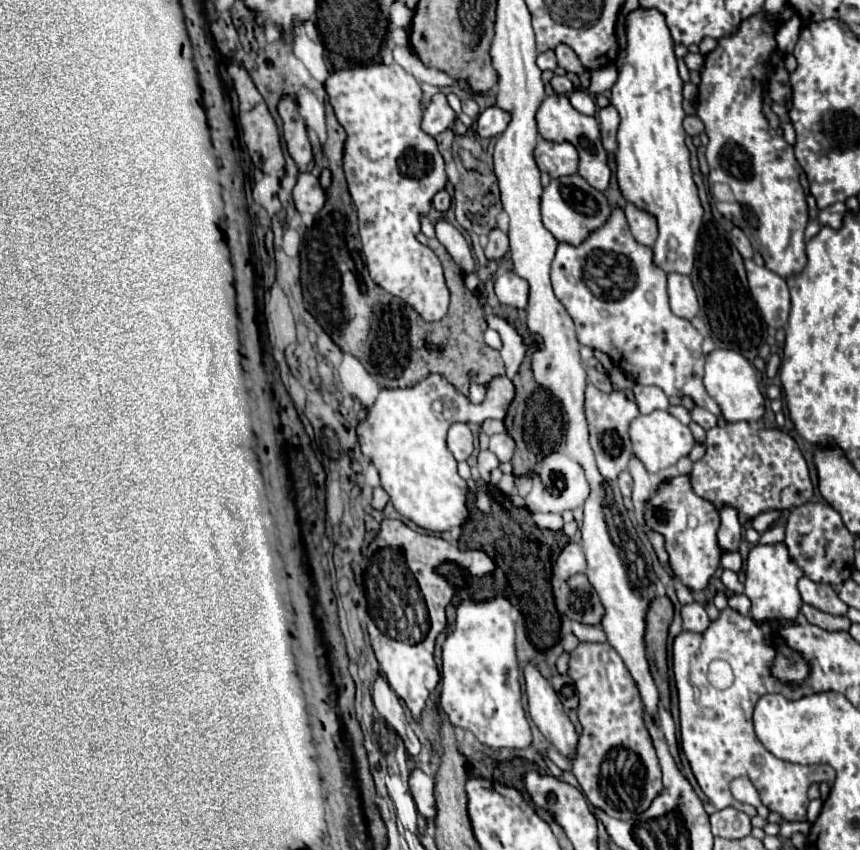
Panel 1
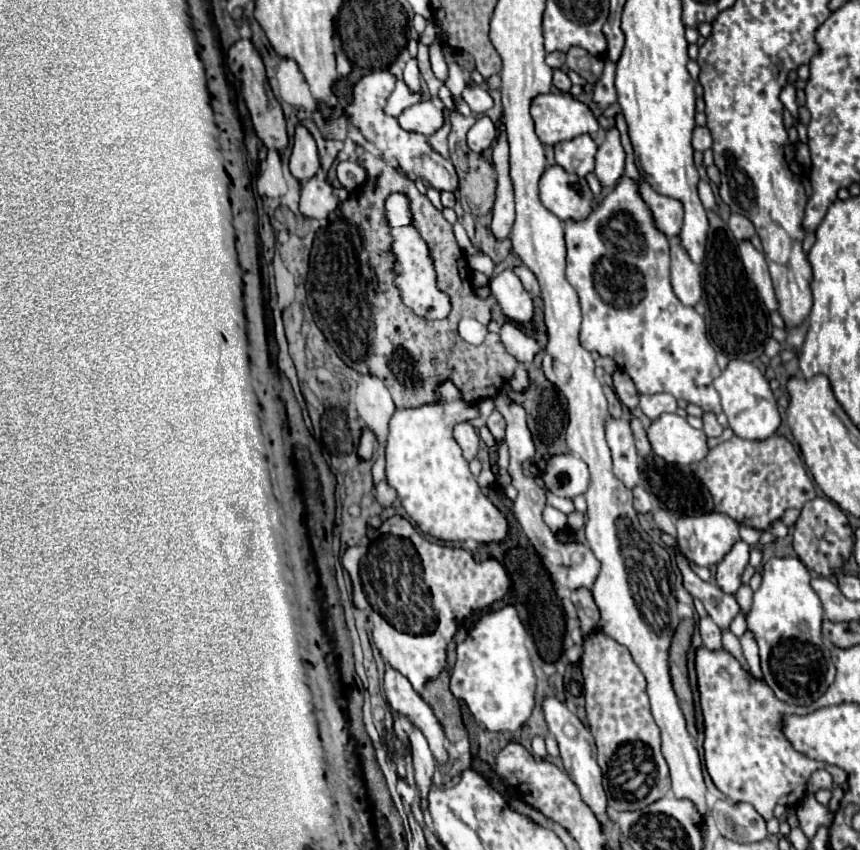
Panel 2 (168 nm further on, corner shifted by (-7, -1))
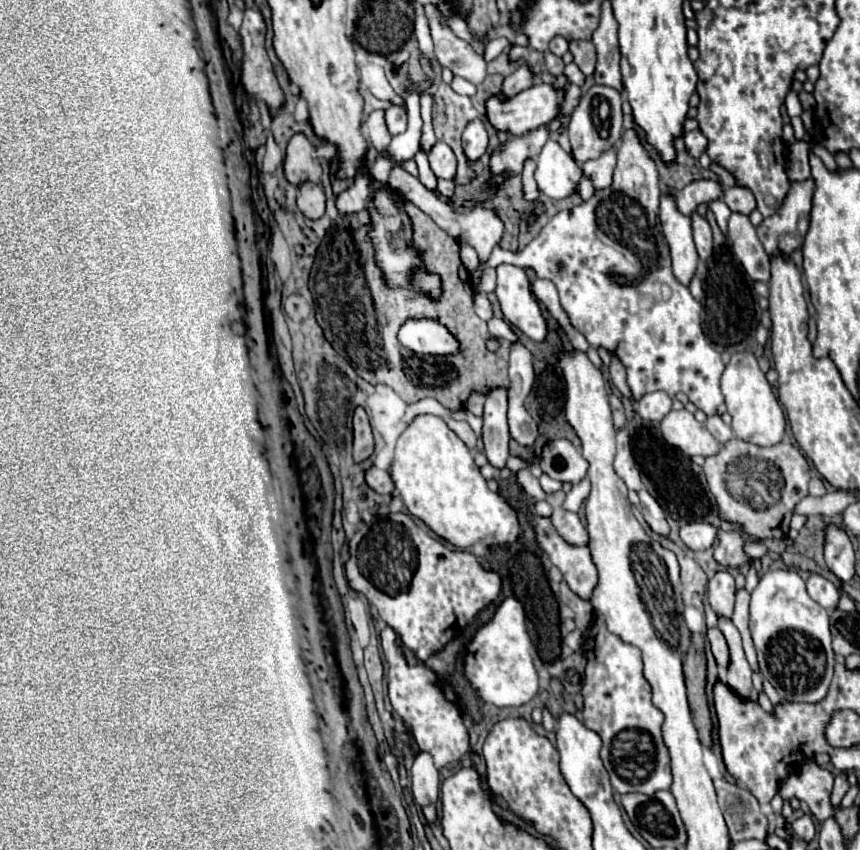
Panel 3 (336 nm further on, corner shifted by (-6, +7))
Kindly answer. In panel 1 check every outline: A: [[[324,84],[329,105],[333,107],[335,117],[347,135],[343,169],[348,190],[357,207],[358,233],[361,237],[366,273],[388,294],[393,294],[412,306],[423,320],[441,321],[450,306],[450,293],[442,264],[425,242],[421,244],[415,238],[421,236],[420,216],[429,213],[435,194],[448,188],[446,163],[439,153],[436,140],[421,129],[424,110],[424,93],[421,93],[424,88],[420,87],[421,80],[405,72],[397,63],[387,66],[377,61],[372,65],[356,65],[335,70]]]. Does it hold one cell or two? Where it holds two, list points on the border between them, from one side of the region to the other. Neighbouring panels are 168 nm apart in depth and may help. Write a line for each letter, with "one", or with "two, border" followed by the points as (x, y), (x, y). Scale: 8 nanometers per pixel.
A: one

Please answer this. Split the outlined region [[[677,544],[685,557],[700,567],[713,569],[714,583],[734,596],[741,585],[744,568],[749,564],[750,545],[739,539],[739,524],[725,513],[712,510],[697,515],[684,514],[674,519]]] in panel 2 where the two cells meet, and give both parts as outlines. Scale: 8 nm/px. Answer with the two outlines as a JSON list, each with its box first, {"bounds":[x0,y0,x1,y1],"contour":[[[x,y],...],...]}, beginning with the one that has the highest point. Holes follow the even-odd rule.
[{"bounds":[674,510,739,569],"contour":[[[712,510],[697,515],[684,514],[674,519],[677,528],[677,544],[685,557],[700,567],[714,569],[721,558],[732,548],[739,538],[739,524],[725,513]]]},{"bounds":[713,539,750,596],"contour":[[[739,539],[733,542],[732,548],[721,558],[713,569],[714,583],[722,591],[734,596],[741,585],[744,568],[749,564],[750,545]]]}]

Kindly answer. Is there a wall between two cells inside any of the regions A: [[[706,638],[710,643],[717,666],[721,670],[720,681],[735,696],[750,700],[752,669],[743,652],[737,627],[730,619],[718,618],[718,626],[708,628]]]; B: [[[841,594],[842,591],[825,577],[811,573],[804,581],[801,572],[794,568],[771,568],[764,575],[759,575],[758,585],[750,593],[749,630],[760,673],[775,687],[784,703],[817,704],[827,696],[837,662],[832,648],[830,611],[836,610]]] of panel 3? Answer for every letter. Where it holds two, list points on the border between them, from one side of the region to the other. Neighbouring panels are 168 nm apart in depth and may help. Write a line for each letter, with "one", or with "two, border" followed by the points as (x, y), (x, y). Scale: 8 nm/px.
A: two, border (718, 626), (717, 628), (726, 640), (730, 658), (729, 666), (721, 671)
B: two, border (806, 581), (806, 592), (829, 611)

